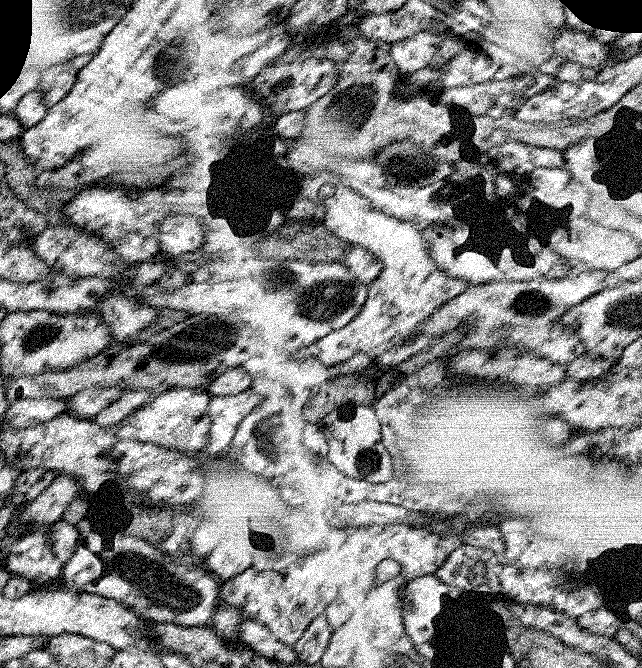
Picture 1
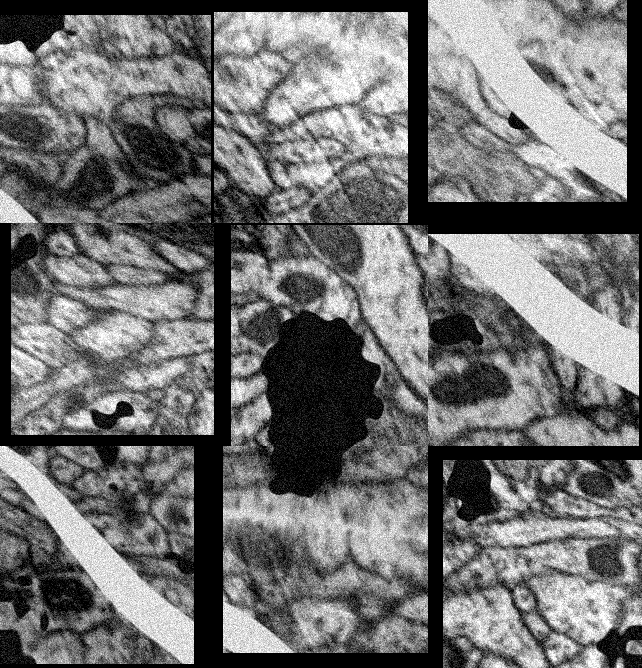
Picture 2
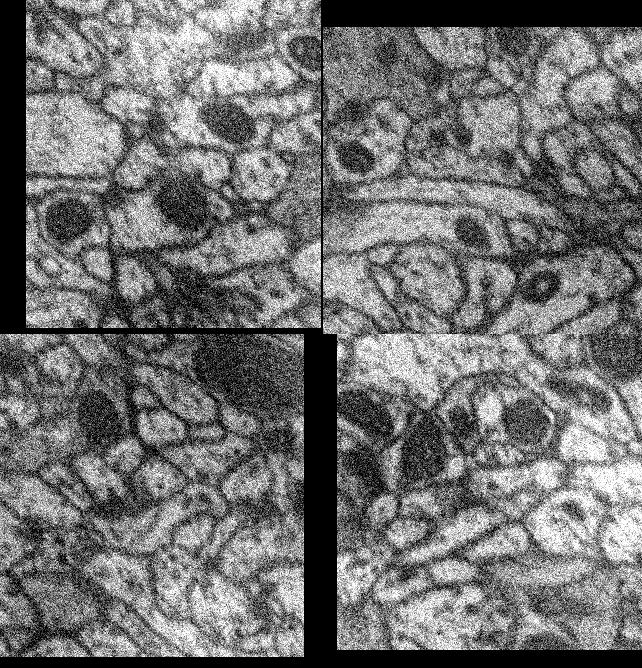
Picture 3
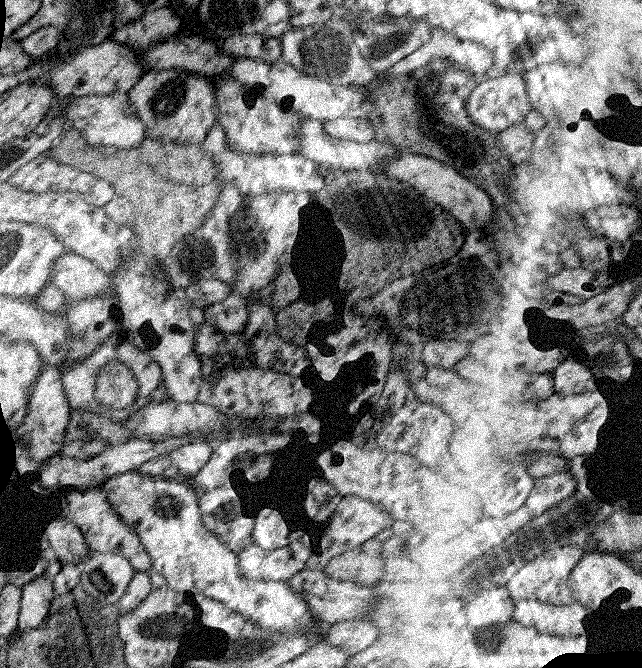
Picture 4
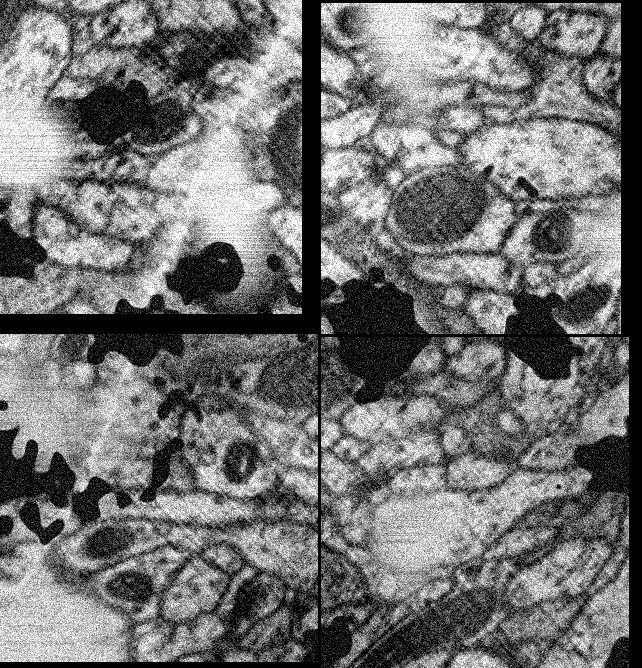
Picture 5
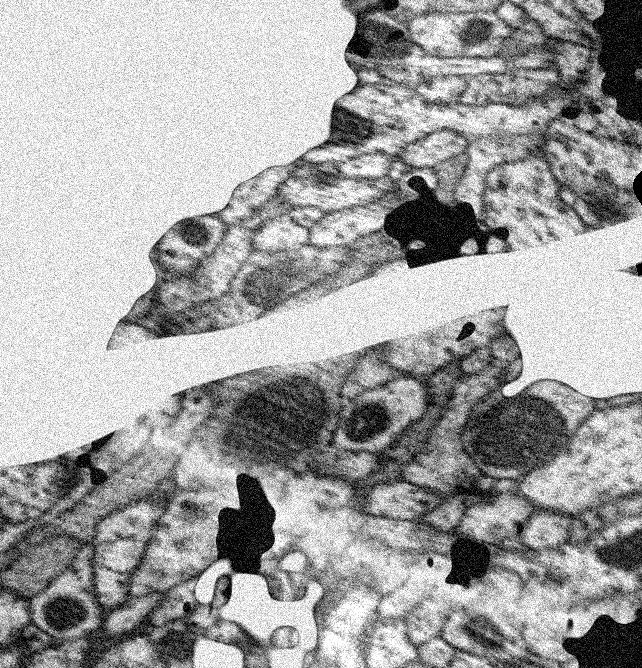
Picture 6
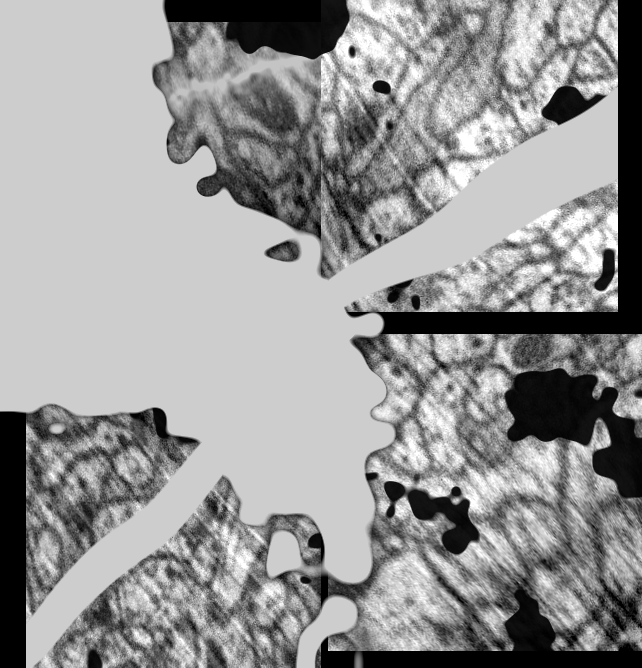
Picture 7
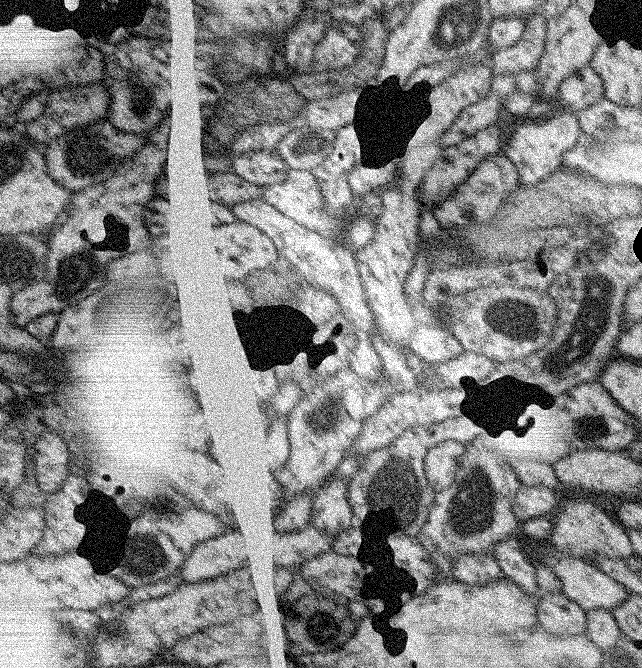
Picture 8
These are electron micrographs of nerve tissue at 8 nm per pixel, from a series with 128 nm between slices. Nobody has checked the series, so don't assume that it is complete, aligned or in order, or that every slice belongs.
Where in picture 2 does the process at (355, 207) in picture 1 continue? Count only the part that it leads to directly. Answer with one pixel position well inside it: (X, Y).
(437, 55)

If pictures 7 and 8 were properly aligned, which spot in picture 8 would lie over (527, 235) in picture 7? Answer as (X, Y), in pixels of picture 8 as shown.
(429, 173)

